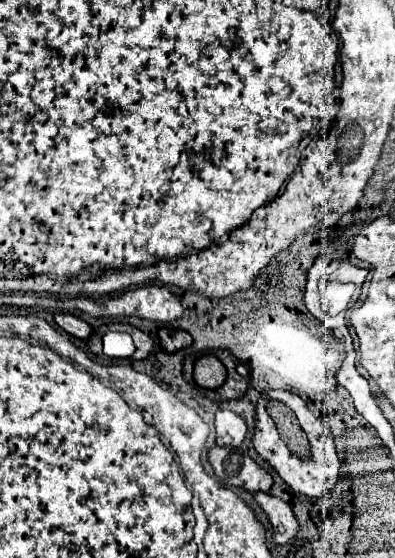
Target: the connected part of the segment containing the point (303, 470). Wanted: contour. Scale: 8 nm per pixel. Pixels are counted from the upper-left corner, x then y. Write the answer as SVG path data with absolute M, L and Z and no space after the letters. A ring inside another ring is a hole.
M266 391L266 395L262 395L258 399L258 405L256 405L254 449L258 451L258 455L262 459L266 459L276 469L276 473L284 479L284 483L290 485L290 489L296 491L296 493L300 493L300 495L306 495L306 497L322 497L324 491L326 489L332 489L338 483L338 479L340 479L340 459L336 455L330 429L306 407L306 403L304 403L302 397L298 397L298 395L290 393L290 391ZM270 401L280 401L280 403L288 405L296 413L299 425L306 433L310 445L312 445L312 461L302 461L300 457L296 457L294 453L288 451L288 447L280 439L280 433L278 433L278 429L274 425L274 419L270 417L270 413L266 409L266 405Z

